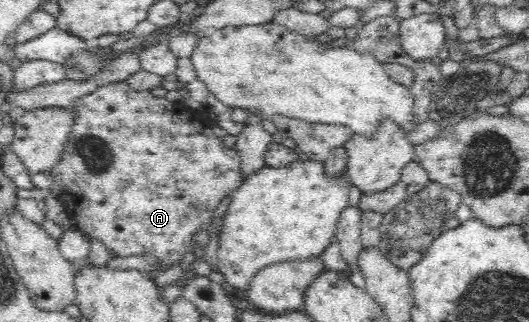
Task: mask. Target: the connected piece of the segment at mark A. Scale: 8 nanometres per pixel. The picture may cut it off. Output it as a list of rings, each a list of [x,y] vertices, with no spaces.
[[[117,82],[98,87],[89,95],[83,95],[74,101],[72,110],[76,113],[72,130],[67,138],[61,159],[50,168],[52,177],[51,194],[67,207],[69,213],[76,221],[75,229],[83,232],[91,241],[99,241],[111,252],[112,257],[127,257],[129,255],[152,255],[162,269],[177,265],[193,248],[193,237],[197,231],[207,229],[213,219],[215,209],[227,199],[234,196],[244,183],[245,176],[241,174],[241,156],[236,149],[225,144],[224,138],[213,132],[212,120],[202,110],[192,110],[182,100],[171,102],[165,98],[155,98],[151,90],[137,91],[128,83]]]

